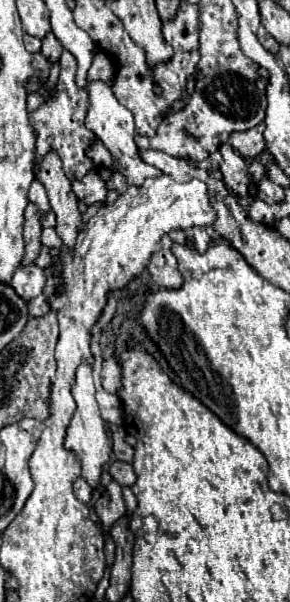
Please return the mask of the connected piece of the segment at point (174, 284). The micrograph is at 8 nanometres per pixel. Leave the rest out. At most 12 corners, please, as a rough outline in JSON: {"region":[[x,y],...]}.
{"region":[[164,235],[148,271],[158,287],[180,289],[184,279]]}

